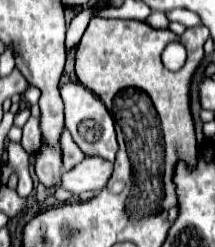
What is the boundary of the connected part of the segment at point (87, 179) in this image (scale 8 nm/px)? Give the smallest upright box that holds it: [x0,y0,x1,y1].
[63,157,113,195]

